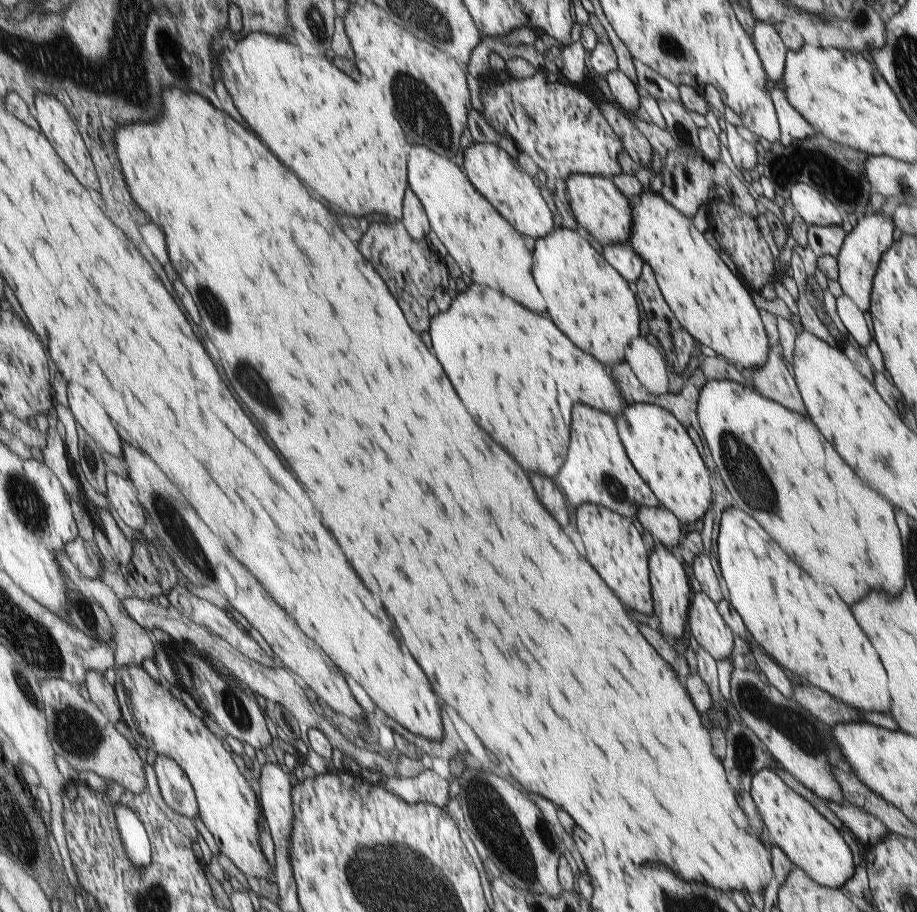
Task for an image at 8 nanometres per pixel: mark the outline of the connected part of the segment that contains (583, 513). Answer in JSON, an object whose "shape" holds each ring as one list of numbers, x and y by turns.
{"shape":[[584,502,576,508,578,532,588,552,592,568,602,576,614,594,624,598,624,606,642,614,652,614,650,580,648,580,648,552,642,544,640,530,627,517,598,504]]}

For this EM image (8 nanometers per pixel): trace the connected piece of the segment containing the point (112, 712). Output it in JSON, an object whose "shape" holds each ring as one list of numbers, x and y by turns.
{"shape":[[92,670,87,677,87,688,91,694,93,702,114,722,118,724,124,719,122,716,122,706,116,688,110,684,106,674]]}

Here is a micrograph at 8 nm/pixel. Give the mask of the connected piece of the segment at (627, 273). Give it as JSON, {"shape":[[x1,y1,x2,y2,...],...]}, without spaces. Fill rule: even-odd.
{"shape":[[629,240,624,244,610,244,610,246,602,246,603,255,606,256,608,262,612,264,628,282,636,283,640,278,642,271,642,260,638,254,632,250]]}

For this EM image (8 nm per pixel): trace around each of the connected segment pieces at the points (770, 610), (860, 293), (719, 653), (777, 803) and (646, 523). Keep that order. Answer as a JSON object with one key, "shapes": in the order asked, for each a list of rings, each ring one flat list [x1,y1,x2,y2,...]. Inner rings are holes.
{"shapes":[[[738,506,722,512,718,532,718,566,728,585,729,602,738,611,746,629,761,649,768,652,782,668,806,678,810,684,826,690,836,700,854,706,860,712,891,713,892,700,886,672,874,646,854,620,850,608,840,598,832,600,822,588,818,588,814,580,802,568,798,568,788,558,788,554,764,532,764,528]],[[870,212,858,219,852,231,844,236,844,244,840,248,840,254,836,256,838,264,838,282,848,296,862,310,869,312,871,306,872,280,879,270,879,263,883,255,894,244,894,226,884,212],[872,214,884,214,884,216,872,216]],[[694,592,688,628,698,645,702,646,715,662,729,658,732,654,733,632,720,616,718,608,702,592]],[[764,768,752,776,751,796,762,816,771,842,778,846,793,865,802,868,814,882,827,888,842,889,854,874,850,846,832,825,804,796,796,794,774,768]],[[662,504,654,508,642,506,637,515,637,522,652,534,655,543,662,544,666,548,680,544,680,536,682,536,680,520,674,516,674,512,664,508]]]}

